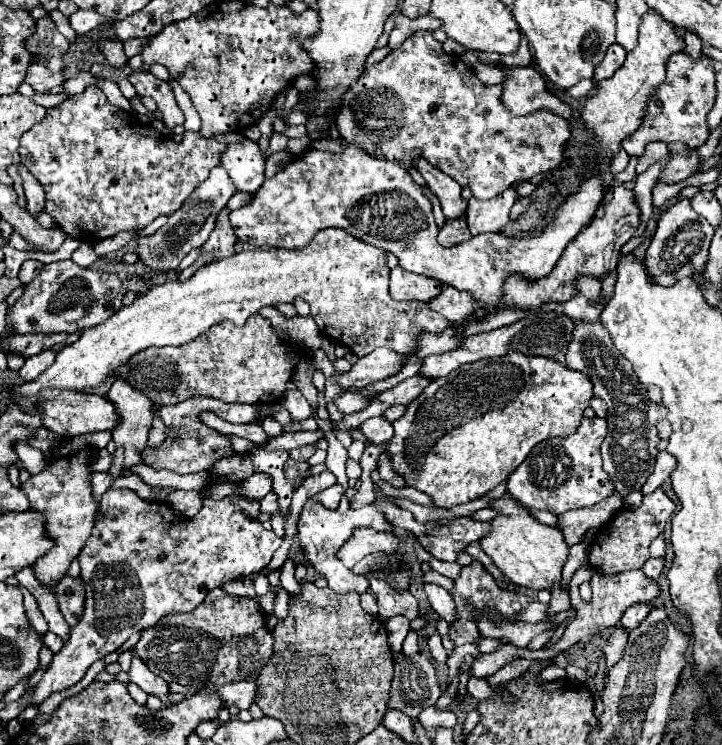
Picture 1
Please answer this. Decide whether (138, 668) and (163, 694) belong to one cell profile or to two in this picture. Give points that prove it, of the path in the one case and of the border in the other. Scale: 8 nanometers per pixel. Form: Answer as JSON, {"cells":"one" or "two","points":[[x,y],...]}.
{"cells":"one","points":[[151,680]]}

